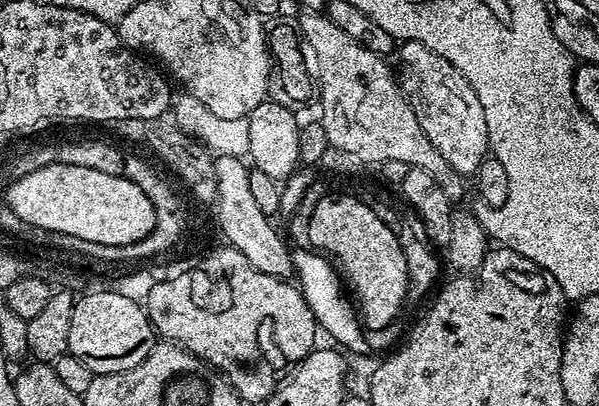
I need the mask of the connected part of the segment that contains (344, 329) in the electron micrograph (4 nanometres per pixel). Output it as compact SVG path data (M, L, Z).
M306 247L304 249L293 248L290 262L295 278L296 275L298 277L296 281L299 290L305 300L308 301L319 328L325 334L327 332L337 342L335 343L337 346L345 350L350 349L360 355L366 354L370 349L370 345L364 337L365 330L351 298L344 295L346 291L335 266L323 254Z

